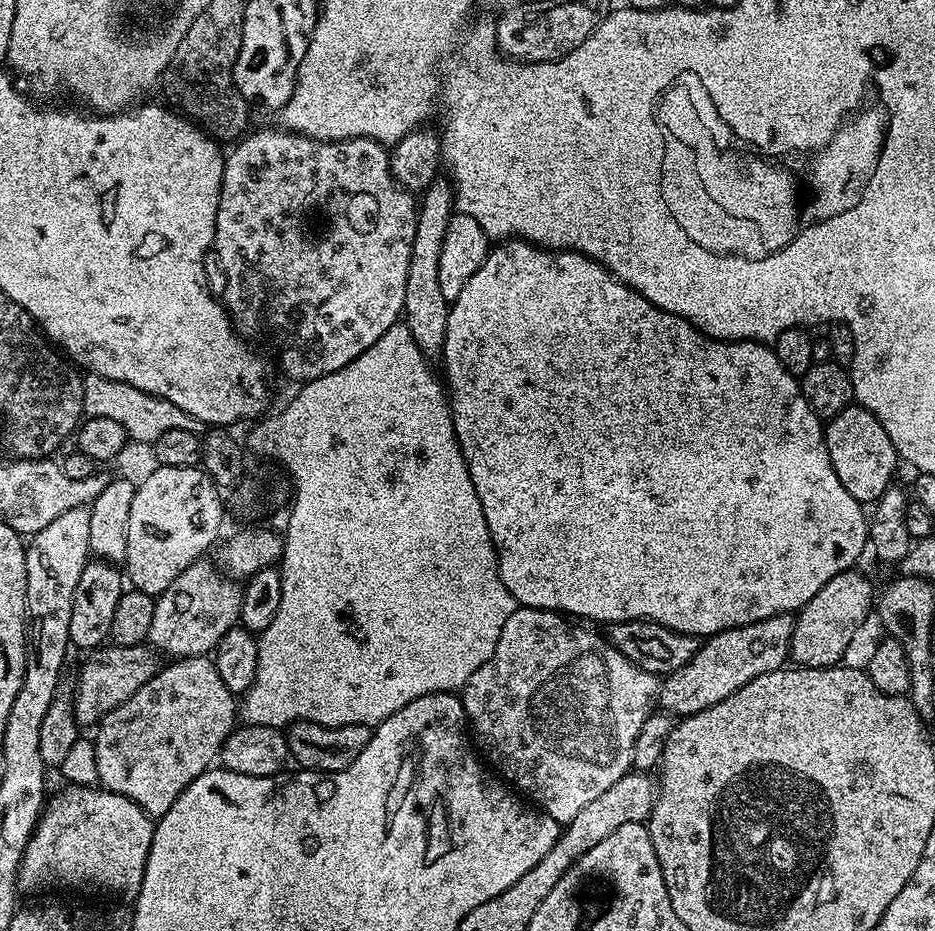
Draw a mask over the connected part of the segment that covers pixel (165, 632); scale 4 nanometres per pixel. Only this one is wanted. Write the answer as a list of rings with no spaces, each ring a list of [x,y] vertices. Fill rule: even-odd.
[[[201,558],[194,561],[162,595],[155,597],[154,619],[150,621],[147,643],[157,653],[168,658],[208,656],[231,628],[237,627],[240,618],[241,585],[223,571]]]

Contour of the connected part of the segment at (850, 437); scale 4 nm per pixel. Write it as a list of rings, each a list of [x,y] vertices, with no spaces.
[[[850,406],[824,424],[824,441],[834,474],[838,474],[838,482],[846,486],[846,491],[861,506],[875,505],[880,495],[893,483],[892,475],[898,465],[894,442],[890,442],[890,434],[882,430],[882,422],[878,422],[870,410]]]

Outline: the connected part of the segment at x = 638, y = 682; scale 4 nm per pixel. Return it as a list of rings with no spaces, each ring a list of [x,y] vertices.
[[[517,606],[514,614],[510,614],[510,618],[506,618],[506,626],[502,626],[502,634],[498,634],[494,654],[490,654],[488,661],[482,666],[478,666],[478,670],[474,670],[474,674],[470,674],[470,678],[464,683],[462,689],[464,714],[470,725],[475,747],[482,753],[483,759],[487,763],[489,760],[505,776],[503,779],[517,793],[523,794],[537,809],[550,814],[550,818],[554,818],[562,826],[569,824],[574,818],[574,814],[578,814],[588,803],[594,802],[594,798],[598,798],[605,790],[610,790],[610,786],[614,786],[614,782],[618,782],[618,778],[628,775],[634,764],[636,739],[644,728],[646,718],[653,711],[654,701],[658,696],[657,677],[634,666],[634,662],[630,662],[625,656],[618,654],[618,650],[614,650],[614,646],[601,633],[599,636],[598,633],[591,632],[588,628],[579,628],[576,624],[579,623],[565,618],[559,612],[548,612],[545,608]]]

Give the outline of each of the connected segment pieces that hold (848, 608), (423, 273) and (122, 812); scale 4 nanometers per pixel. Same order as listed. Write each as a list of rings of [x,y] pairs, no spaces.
[[[857,570],[839,572],[810,602],[795,613],[792,625],[790,656],[801,668],[830,668],[841,663],[848,652],[856,631],[874,608],[872,584]]]
[[[437,178],[418,200],[416,229],[412,243],[410,270],[406,278],[406,302],[402,322],[414,334],[421,354],[426,358],[443,357],[446,342],[446,322],[450,302],[442,298],[442,286],[438,286],[438,262],[442,242],[446,238],[446,226],[454,215],[454,189],[447,179]]]
[[[68,784],[45,803],[40,820],[28,839],[20,863],[18,884],[28,892],[44,892],[47,888],[85,888],[88,892],[117,892],[128,902],[140,893],[142,878],[152,845],[153,817],[140,809],[130,798],[110,792],[103,786]]]

